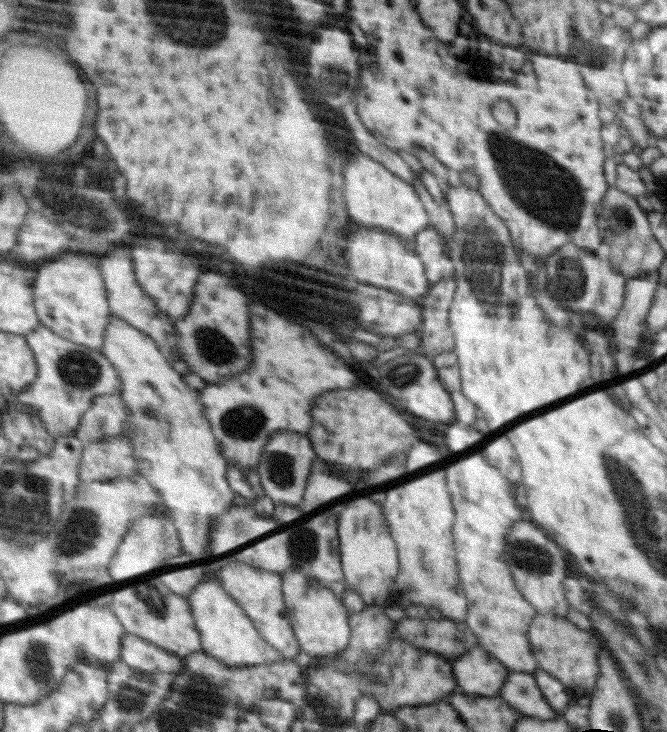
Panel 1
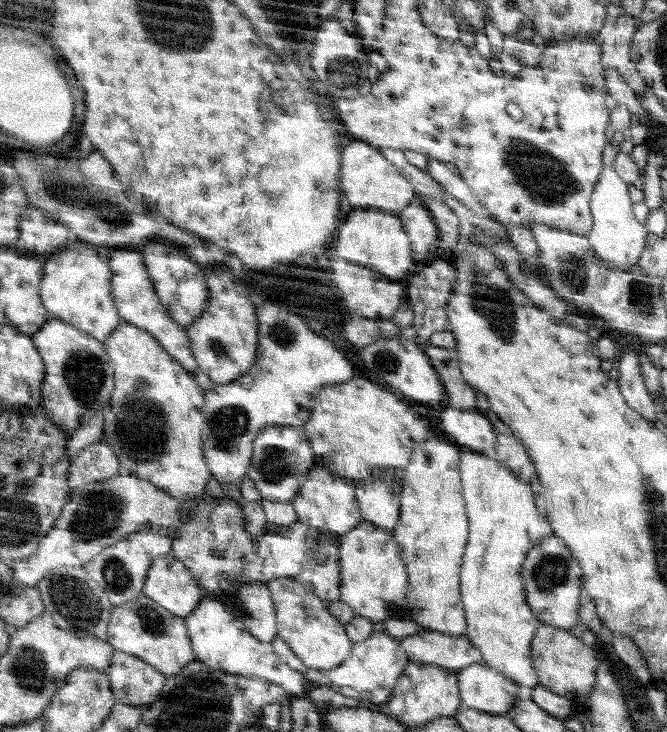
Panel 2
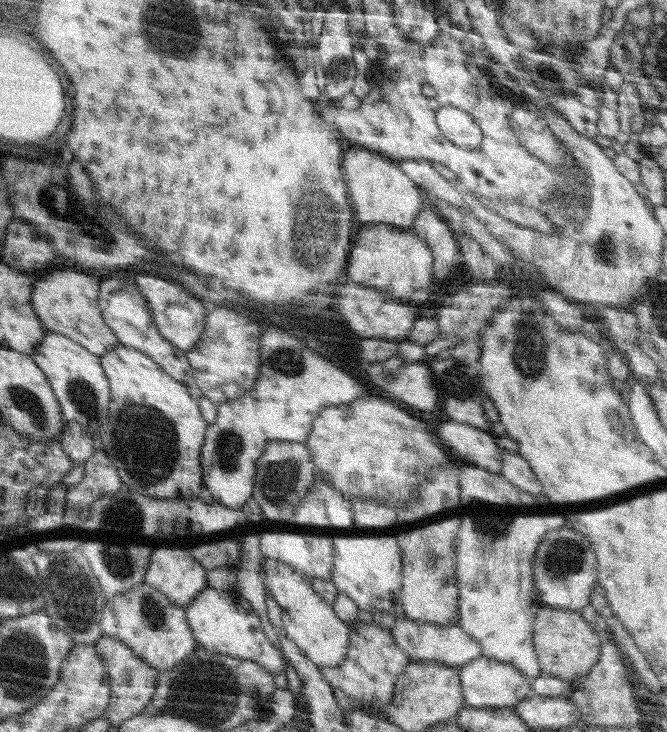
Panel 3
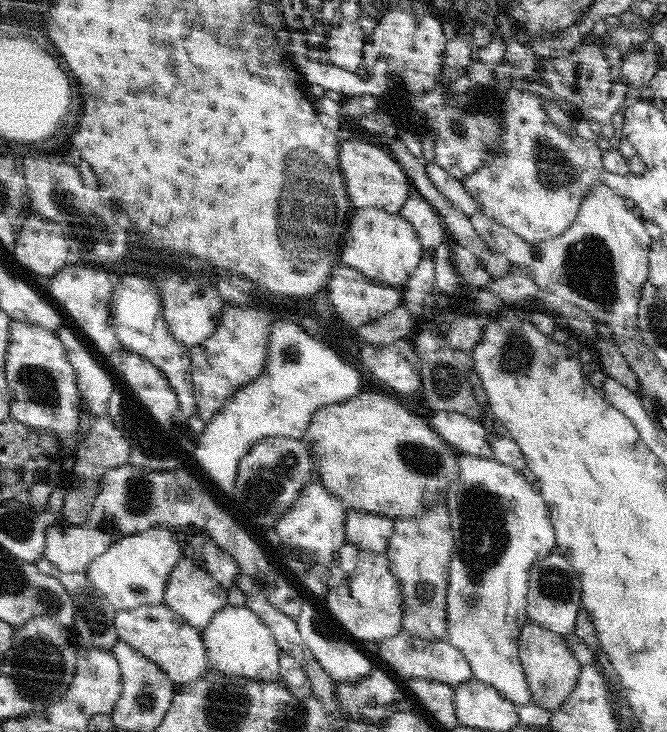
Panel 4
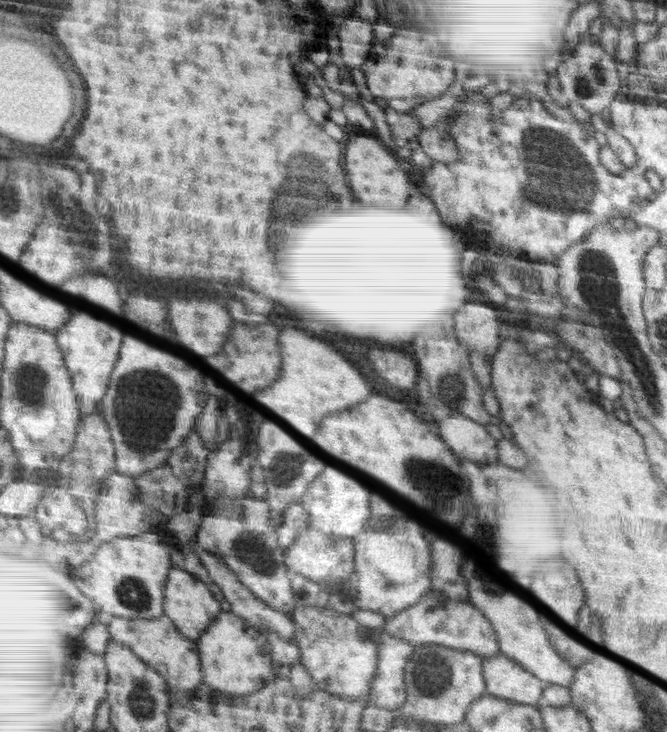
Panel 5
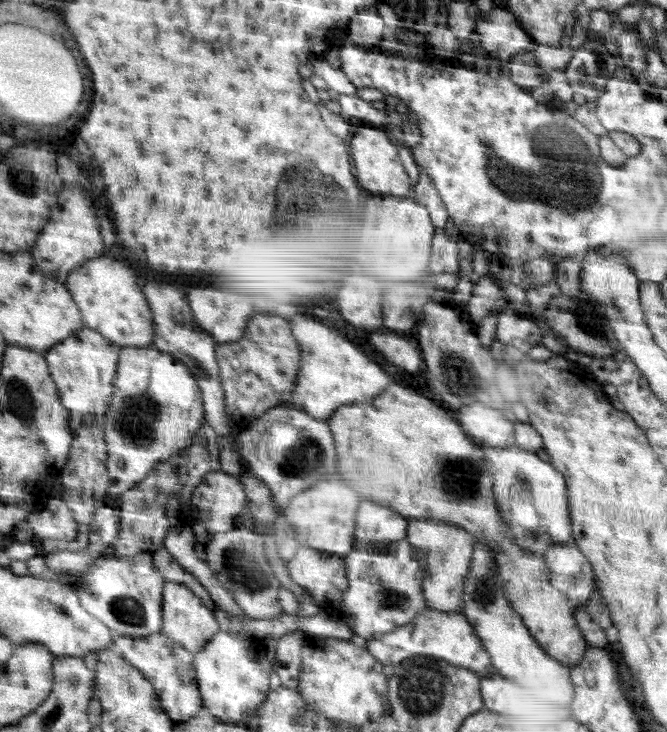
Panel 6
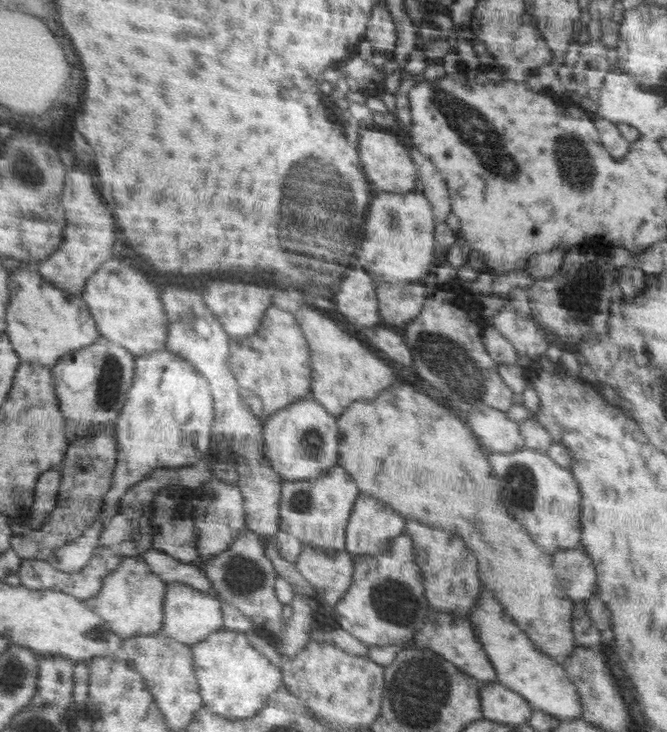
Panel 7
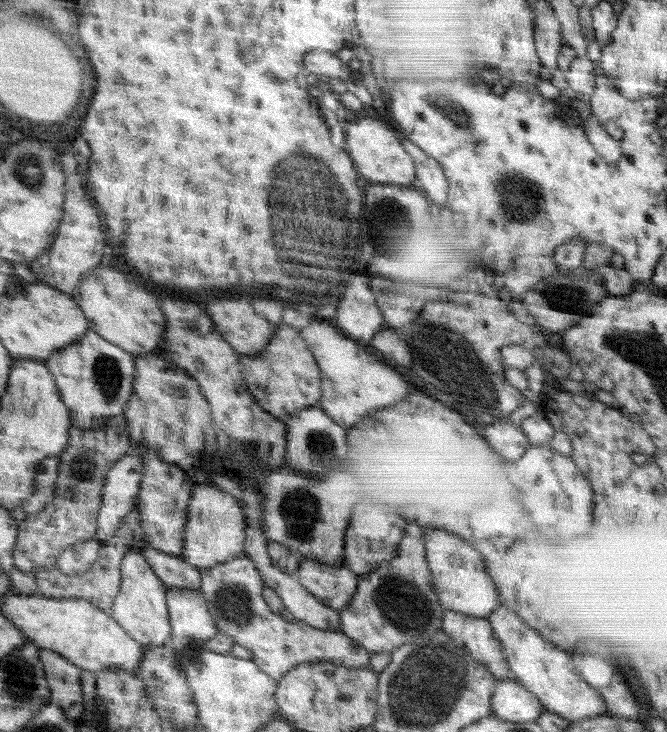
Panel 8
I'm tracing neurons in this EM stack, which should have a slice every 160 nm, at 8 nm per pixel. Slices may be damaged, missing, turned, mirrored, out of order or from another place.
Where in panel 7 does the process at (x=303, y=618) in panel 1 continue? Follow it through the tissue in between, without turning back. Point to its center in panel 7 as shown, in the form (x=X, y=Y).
(x=342, y=690)

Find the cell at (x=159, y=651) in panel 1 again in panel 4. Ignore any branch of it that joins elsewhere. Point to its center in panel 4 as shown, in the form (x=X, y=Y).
(x=148, y=692)

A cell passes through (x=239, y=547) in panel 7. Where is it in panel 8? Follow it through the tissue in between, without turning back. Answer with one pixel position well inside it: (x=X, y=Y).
(x=235, y=590)

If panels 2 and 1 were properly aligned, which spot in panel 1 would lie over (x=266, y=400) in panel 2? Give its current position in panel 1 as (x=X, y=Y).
(x=278, y=408)

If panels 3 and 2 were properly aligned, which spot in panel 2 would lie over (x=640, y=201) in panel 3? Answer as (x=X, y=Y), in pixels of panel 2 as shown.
(x=630, y=200)

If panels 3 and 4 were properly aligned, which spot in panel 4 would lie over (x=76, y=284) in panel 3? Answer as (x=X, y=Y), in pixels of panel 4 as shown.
(x=82, y=280)

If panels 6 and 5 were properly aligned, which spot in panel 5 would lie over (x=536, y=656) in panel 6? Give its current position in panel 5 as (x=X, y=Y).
(x=545, y=641)

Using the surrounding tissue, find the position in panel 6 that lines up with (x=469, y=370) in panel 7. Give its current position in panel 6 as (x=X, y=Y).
(x=472, y=372)

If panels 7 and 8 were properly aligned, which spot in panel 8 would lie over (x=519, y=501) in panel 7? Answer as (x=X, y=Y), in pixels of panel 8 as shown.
(x=519, y=498)

